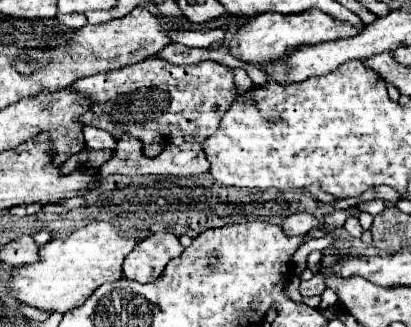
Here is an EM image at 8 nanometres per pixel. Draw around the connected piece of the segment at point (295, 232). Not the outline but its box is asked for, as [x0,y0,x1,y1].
[281,212,319,236]

